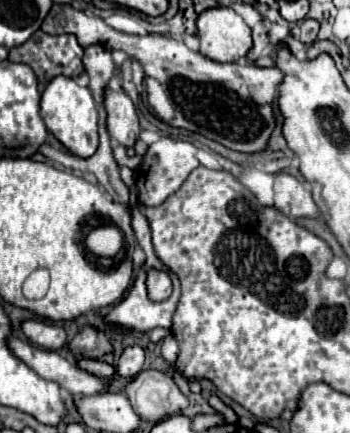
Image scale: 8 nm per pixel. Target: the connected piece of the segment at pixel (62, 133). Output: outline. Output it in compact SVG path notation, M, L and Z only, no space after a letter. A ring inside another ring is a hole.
M57 76L53 78L43 94L41 94L41 116L45 120L45 126L53 136L75 156L79 158L91 158L97 152L99 146L99 134L97 134L97 104L91 96L89 88L79 86L73 78Z

